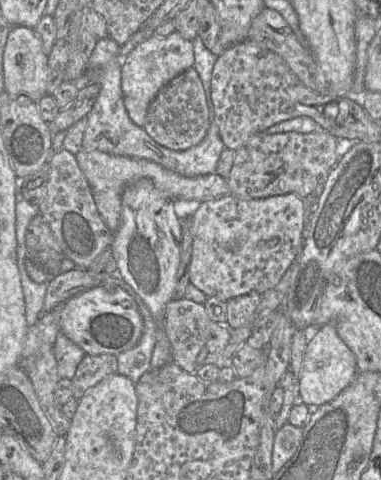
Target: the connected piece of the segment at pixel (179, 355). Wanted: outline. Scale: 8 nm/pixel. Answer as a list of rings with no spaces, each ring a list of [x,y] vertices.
[[[184,297],[167,304],[163,329],[171,344],[171,359],[184,371],[196,373],[196,358],[206,344],[211,323],[202,303]]]

